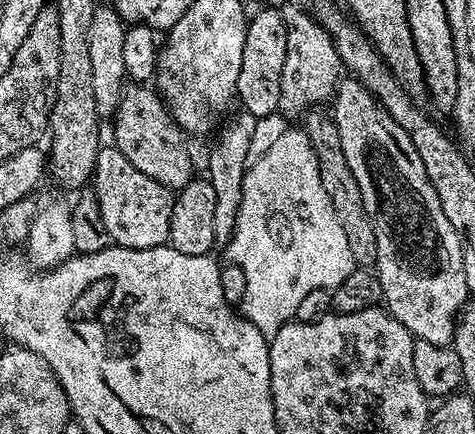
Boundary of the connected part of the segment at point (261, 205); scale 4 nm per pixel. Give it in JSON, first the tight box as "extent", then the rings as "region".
{"extent":[227,129,357,340],"region":[[[302,129],[287,130],[284,134],[279,134],[267,146],[267,151],[260,156],[259,159],[252,161],[246,167],[243,176],[243,195],[241,196],[241,208],[239,215],[235,221],[235,229],[231,231],[227,246],[227,258],[236,262],[238,266],[245,272],[245,296],[241,303],[241,313],[244,318],[248,318],[257,329],[261,331],[269,340],[274,338],[276,332],[295,318],[297,312],[297,304],[301,304],[301,300],[307,293],[313,292],[313,288],[325,288],[332,291],[337,284],[341,284],[341,280],[345,280],[345,276],[349,276],[349,272],[357,269],[353,260],[353,252],[349,252],[349,240],[345,240],[345,231],[341,229],[341,224],[335,215],[333,204],[329,200],[329,196],[325,196],[325,188],[321,188],[321,172],[317,168],[317,156],[313,152],[311,142],[307,139],[306,133]]]}

